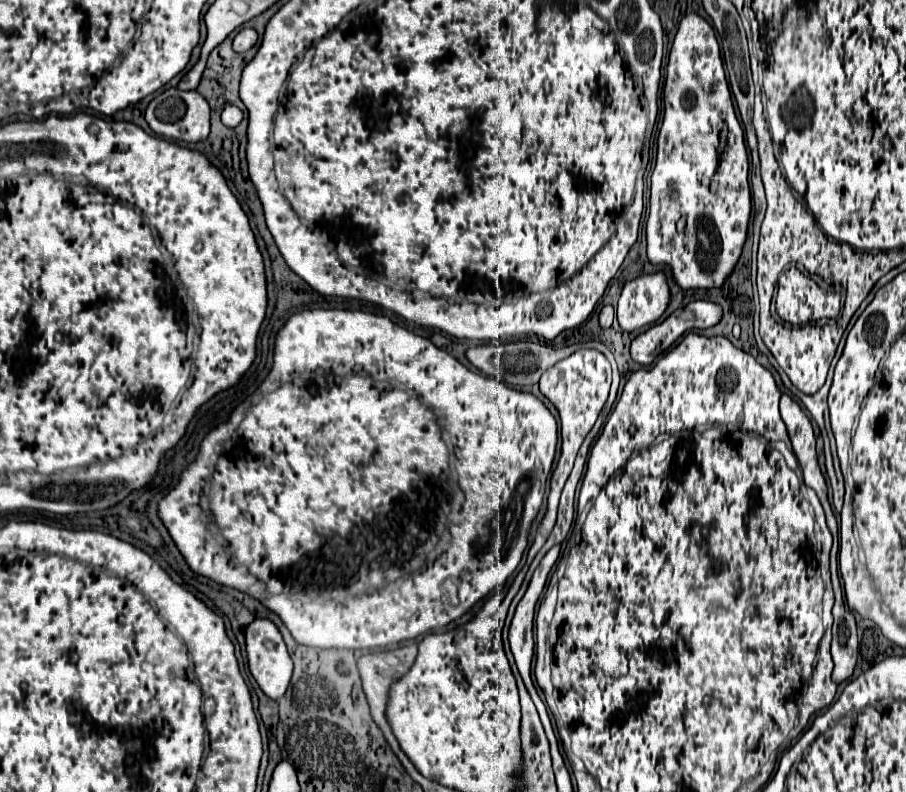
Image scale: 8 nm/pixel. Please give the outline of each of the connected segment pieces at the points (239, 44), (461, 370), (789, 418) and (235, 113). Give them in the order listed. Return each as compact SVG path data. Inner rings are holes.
M242 28L234 38L234 50L236 52L246 52L256 44L256 40L258 40L258 34L256 34L254 28Z
M324 308L302 310L294 316L290 316L288 322L280 328L280 332L276 336L274 364L272 364L270 376L282 374L282 382L274 390L262 394L262 398L256 404L252 404L250 408L246 408L246 412L242 412L242 410L234 412L232 416L236 416L236 418L230 416L230 420L226 420L226 422L222 422L210 430L210 434L206 436L208 440L204 440L204 444L200 444L200 452L198 452L196 460L180 474L176 488L170 490L158 502L158 518L166 526L170 538L174 540L176 548L180 550L180 554L184 556L186 564L192 568L194 574L206 576L206 578L222 584L222 586L236 588L236 590L242 590L242 592L253 596L258 602L262 602L264 606L268 606L270 610L274 610L282 618L282 622L290 630L292 638L302 646L324 648L324 650L336 648L336 650L364 650L364 652L368 652L368 650L380 650L380 648L388 648L394 644L402 644L402 642L414 640L418 636L424 636L432 630L446 628L450 622L458 620L468 610L472 610L472 606L476 602L480 602L486 596L500 590L508 582L508 578L512 576L516 566L520 564L522 554L528 546L530 526L532 526L532 522L534 522L534 518L536 518L536 514L544 502L546 482L548 482L548 476L552 472L552 462L554 462L556 444L558 444L558 424L540 398L536 398L530 392L520 392L520 390L516 392L514 388L510 388L510 386L506 386L506 384L502 384L490 376L484 376L484 374L472 376L476 372L466 372L466 370L468 368L464 368L452 354L434 346L428 338L412 334L406 328L394 324L386 316L364 312L364 310L324 310ZM328 362L332 362L336 366L334 366L334 372L330 374L330 380L326 380L326 390L322 390L322 368L326 368ZM484 420L488 420L488 422L496 420L496 426L484 426ZM224 428L228 428L230 434L222 442L222 446L218 446L218 444L214 444L216 440L212 440L212 438L216 438L216 436L222 438ZM445 430L451 434L453 445L461 448L458 449L456 456L456 472L460 476L460 488L464 490L464 504L462 504L458 522L450 524L452 546L448 548L446 554L442 554L434 560L436 548L438 548L440 538L446 530L446 514L444 514L444 510L438 508L440 506L438 500L444 500L444 504L454 502L454 496L452 496L454 490L444 490L444 488L438 490L438 486L444 484L442 478L450 470L448 446L442 438L442 431ZM366 464L376 464L376 466L372 466L368 472ZM206 484L208 484L210 514L206 514L198 506L202 488ZM504 492L506 492L506 504L502 502ZM502 506L506 508L504 530L502 530ZM208 522L214 522L216 532L220 536L220 542L224 546L220 546L216 536L208 536L208 530L206 530ZM452 584L456 588L458 604L452 604L448 598Z
M785 393L780 398L780 414L782 414L782 420L788 428L788 436L792 440L794 454L796 454L800 466L802 466L804 484L816 490L816 494L818 494L818 498L824 506L824 512L826 512L828 528L836 536L836 530L838 530L836 528L836 518L834 518L832 508L830 508L828 498L826 498L826 480L824 480L824 476L818 468L816 438L814 438L814 432L812 432L812 424L808 420L808 416L804 414L804 410L800 408L800 404Z
M230 104L230 106L226 106L222 110L222 124L228 126L228 128L236 128L242 122L242 118L244 118L244 114L242 114L242 110L238 106Z

